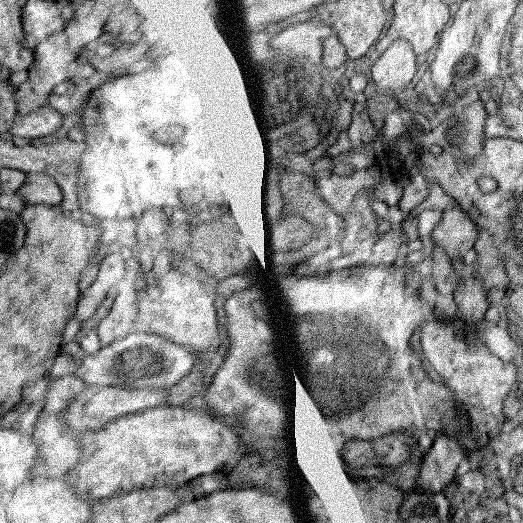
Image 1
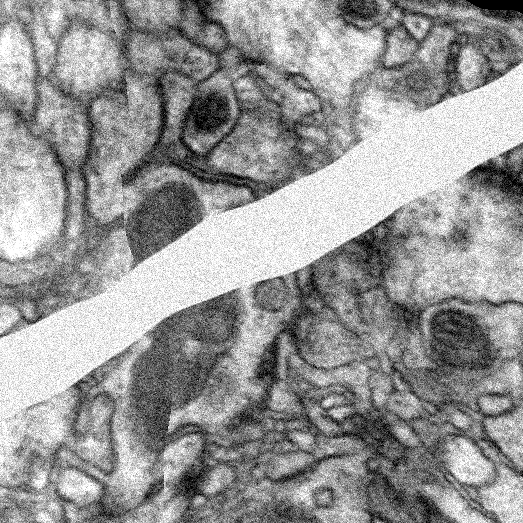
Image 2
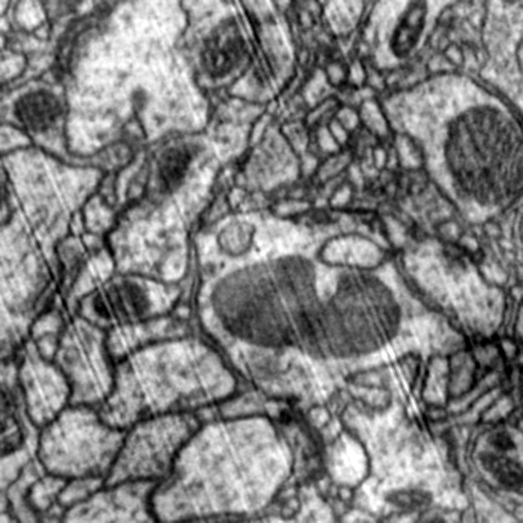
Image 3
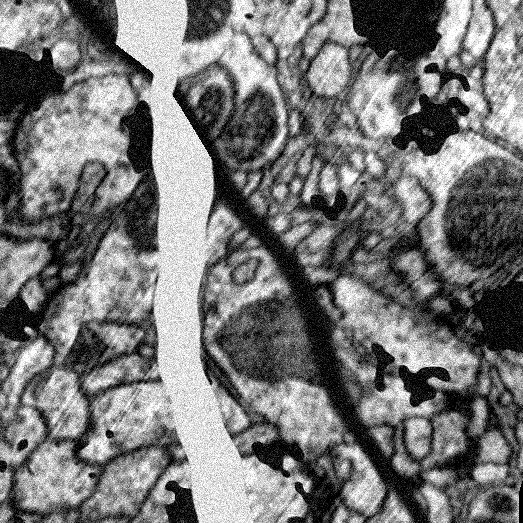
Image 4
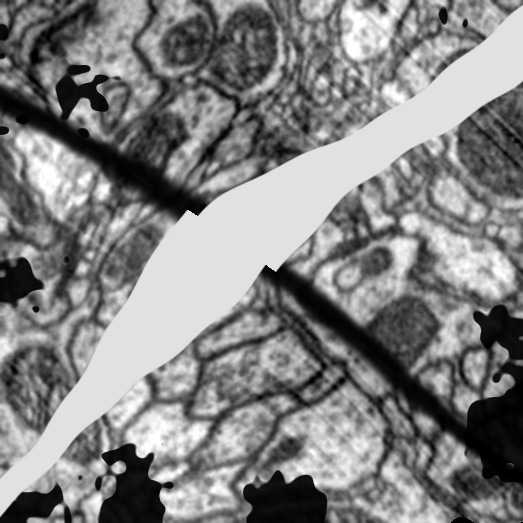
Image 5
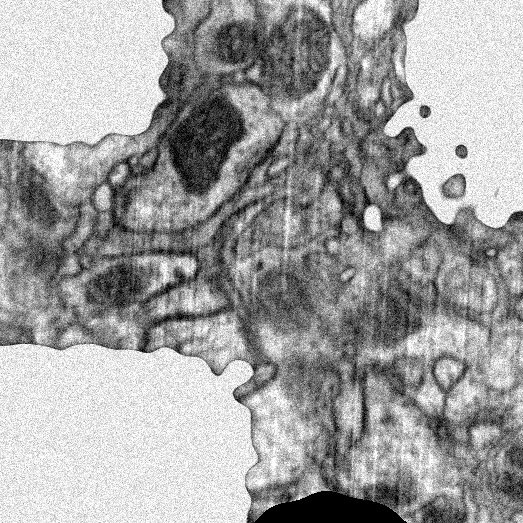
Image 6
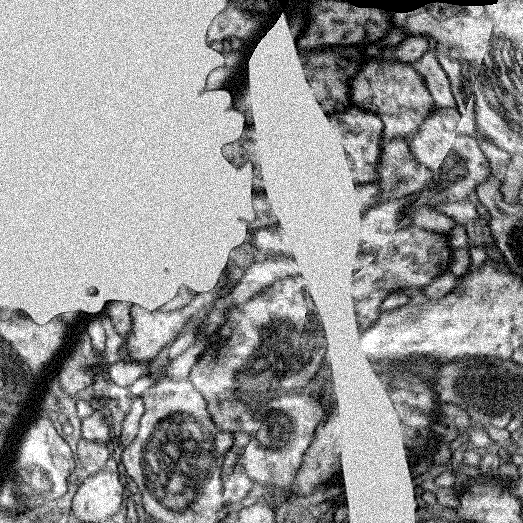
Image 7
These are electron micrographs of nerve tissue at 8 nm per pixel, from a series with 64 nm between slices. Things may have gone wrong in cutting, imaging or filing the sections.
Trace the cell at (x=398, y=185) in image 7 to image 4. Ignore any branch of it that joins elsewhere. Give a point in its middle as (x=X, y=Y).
(x=57, y=395)

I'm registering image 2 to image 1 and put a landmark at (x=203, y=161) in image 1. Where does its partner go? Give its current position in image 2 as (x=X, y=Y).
(x=428, y=264)

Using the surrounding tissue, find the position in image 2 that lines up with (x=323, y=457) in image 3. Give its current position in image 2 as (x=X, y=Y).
(x=4, y=294)

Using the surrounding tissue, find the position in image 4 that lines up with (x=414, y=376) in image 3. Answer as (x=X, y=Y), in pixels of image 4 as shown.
(x=391, y=438)

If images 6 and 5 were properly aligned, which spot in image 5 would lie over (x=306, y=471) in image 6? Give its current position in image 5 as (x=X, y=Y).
(x=391, y=463)

